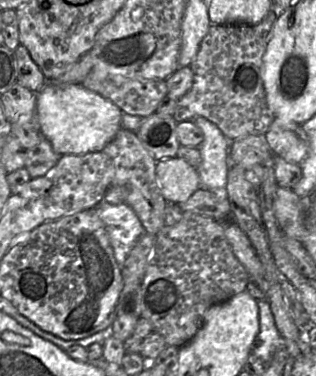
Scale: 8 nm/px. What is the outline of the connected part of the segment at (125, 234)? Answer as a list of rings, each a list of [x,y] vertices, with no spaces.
[[[102,201],[94,209],[105,224],[115,259],[122,269],[145,229],[135,211],[126,203],[112,205]]]

